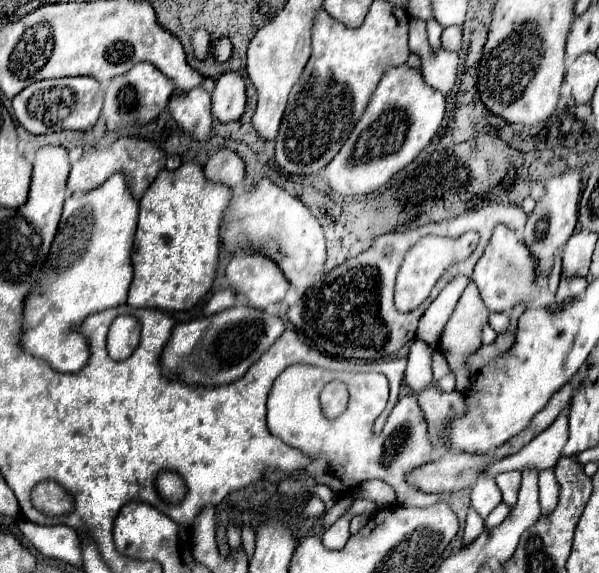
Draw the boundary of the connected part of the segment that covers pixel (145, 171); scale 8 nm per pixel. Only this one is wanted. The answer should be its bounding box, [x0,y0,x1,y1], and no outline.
[68,136,166,198]

